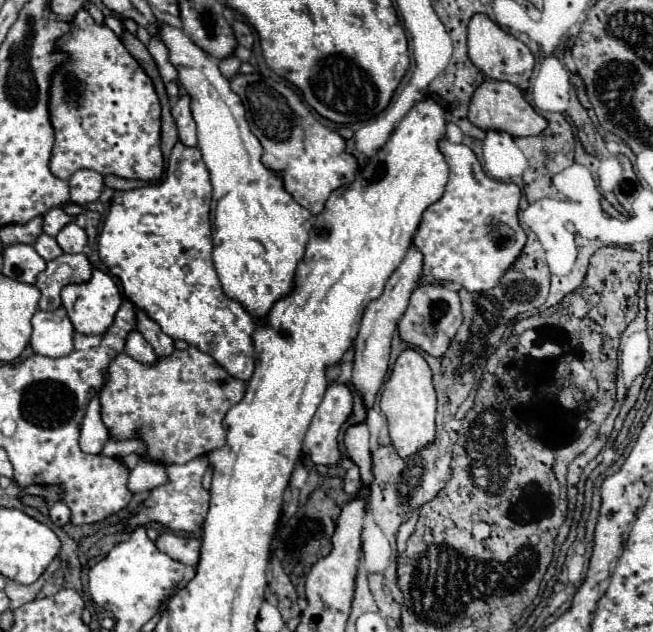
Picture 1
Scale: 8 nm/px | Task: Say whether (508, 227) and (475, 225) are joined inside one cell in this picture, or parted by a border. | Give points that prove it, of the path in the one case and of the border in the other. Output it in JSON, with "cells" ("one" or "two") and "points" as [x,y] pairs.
{"cells":"one","points":[[491,227]]}

